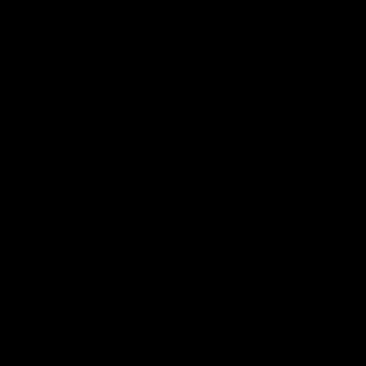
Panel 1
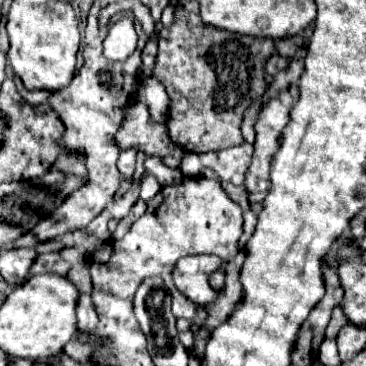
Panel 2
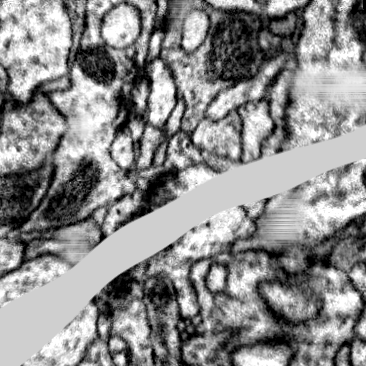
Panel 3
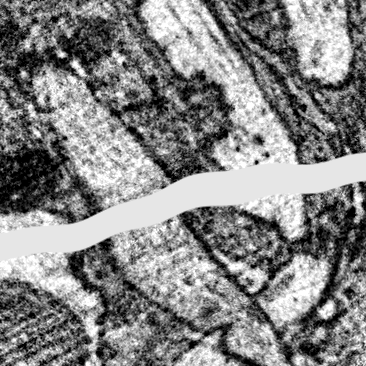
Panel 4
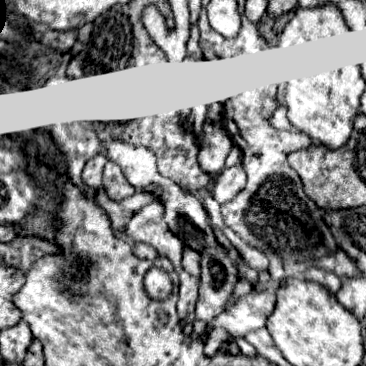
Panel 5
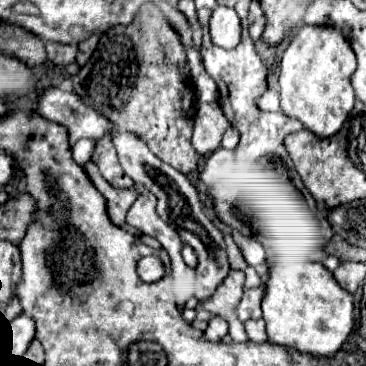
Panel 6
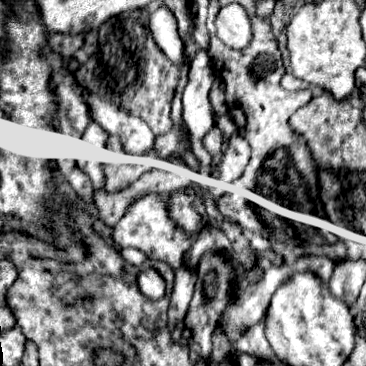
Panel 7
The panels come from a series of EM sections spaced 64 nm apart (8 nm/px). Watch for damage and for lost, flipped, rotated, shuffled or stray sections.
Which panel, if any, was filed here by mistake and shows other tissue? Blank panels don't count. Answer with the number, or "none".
4

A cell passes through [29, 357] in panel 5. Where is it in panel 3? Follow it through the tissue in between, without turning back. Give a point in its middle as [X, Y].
[341, 362]

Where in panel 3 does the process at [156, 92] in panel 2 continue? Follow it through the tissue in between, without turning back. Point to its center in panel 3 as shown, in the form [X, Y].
[156, 40]

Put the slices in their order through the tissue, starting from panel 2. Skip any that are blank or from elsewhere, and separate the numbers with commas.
2, 3, 7, 5, 6

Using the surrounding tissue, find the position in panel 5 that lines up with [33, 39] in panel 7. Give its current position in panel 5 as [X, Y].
[30, 35]

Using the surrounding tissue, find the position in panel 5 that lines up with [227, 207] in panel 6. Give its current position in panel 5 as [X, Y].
[230, 220]

